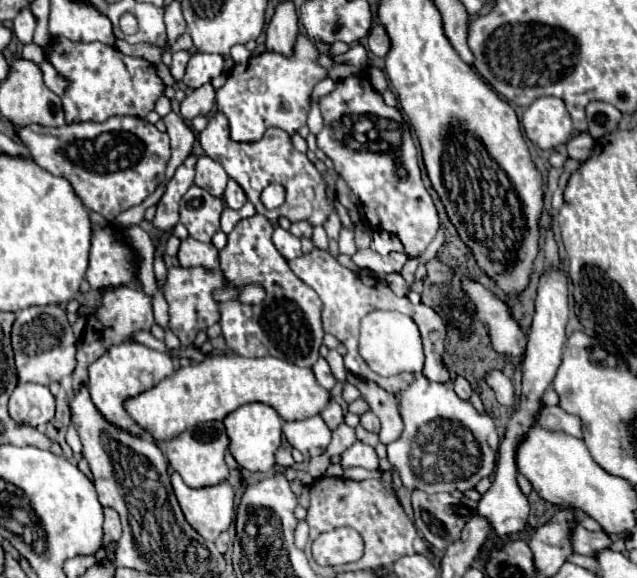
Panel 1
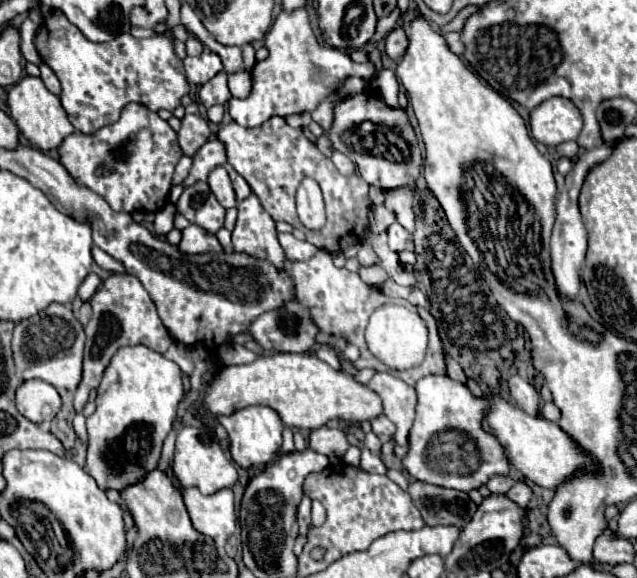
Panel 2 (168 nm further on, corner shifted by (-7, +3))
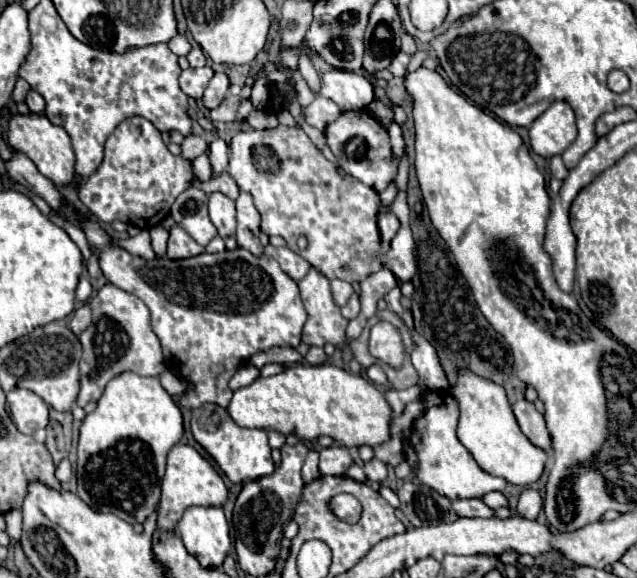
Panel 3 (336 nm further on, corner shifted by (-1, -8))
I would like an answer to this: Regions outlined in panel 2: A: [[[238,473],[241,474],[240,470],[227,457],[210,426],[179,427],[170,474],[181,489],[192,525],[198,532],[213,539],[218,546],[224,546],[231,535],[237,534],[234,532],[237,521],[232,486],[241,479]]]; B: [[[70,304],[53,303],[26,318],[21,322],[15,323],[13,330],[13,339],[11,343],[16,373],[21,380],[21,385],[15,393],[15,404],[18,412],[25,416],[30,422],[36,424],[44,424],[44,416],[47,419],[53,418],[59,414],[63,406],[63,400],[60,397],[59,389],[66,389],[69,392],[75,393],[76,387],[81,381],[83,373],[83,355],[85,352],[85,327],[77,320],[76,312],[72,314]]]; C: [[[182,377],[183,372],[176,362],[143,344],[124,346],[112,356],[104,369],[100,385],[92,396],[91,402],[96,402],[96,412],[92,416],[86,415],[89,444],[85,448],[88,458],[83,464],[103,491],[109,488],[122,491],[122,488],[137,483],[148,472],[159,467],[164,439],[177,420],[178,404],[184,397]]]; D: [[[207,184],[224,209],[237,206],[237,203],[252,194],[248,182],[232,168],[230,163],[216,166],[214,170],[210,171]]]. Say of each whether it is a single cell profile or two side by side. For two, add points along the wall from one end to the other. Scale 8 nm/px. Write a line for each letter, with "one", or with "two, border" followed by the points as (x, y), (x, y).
A: two, border (181, 489), (187, 486), (194, 486), (204, 494), (212, 493), (224, 487), (231, 489)
B: two, border (21, 381), (30, 378), (43, 379), (57, 390)
C: one
D: two, border (225, 165), (224, 167), (229, 176), (237, 202)

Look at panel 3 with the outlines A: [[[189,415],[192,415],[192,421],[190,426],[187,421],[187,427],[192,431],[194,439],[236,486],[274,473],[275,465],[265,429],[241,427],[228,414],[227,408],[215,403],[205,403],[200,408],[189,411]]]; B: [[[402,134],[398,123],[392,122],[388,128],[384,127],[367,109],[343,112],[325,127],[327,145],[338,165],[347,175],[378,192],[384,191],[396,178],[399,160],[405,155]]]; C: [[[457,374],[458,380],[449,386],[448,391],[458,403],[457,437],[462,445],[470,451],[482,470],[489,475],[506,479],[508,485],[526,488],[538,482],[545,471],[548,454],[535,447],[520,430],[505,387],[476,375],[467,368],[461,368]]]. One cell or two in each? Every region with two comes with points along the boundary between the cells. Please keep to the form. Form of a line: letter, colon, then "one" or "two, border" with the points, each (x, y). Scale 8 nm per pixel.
A: one
B: two, border (387, 128), (391, 153), (398, 160)
C: one

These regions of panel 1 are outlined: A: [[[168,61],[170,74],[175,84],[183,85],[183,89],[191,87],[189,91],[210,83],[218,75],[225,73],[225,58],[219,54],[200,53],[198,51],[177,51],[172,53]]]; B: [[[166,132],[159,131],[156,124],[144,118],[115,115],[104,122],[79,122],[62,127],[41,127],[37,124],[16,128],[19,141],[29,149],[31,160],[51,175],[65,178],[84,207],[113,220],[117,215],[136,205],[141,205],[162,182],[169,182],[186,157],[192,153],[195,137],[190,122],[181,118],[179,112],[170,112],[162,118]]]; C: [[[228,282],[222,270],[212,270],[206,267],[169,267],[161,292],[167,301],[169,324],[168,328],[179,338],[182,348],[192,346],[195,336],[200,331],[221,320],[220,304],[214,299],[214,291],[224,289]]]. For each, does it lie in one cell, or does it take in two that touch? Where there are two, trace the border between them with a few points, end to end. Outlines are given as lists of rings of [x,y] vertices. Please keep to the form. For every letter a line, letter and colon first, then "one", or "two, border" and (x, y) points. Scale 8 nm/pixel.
A: two, border (191, 52), (184, 68), (179, 83)
B: two, border (166, 131), (169, 140), (169, 157), (165, 167), (166, 181)
C: one

